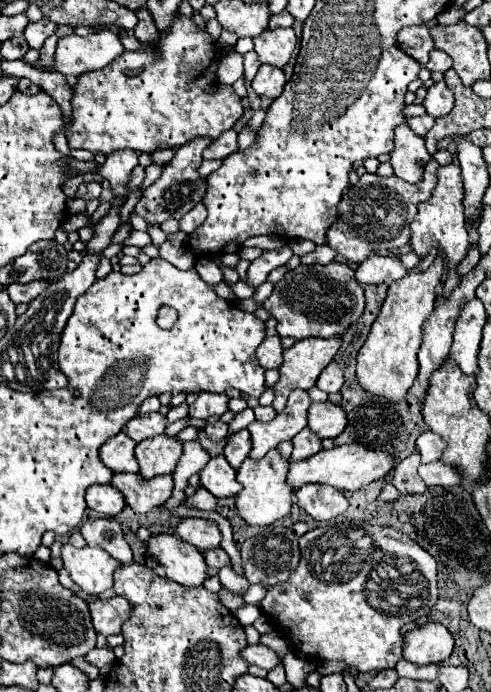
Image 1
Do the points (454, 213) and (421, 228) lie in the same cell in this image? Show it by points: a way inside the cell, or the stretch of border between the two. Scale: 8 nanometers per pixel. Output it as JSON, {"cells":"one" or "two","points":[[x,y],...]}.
{"cells":"one","points":[[445,217],[436,215]]}

